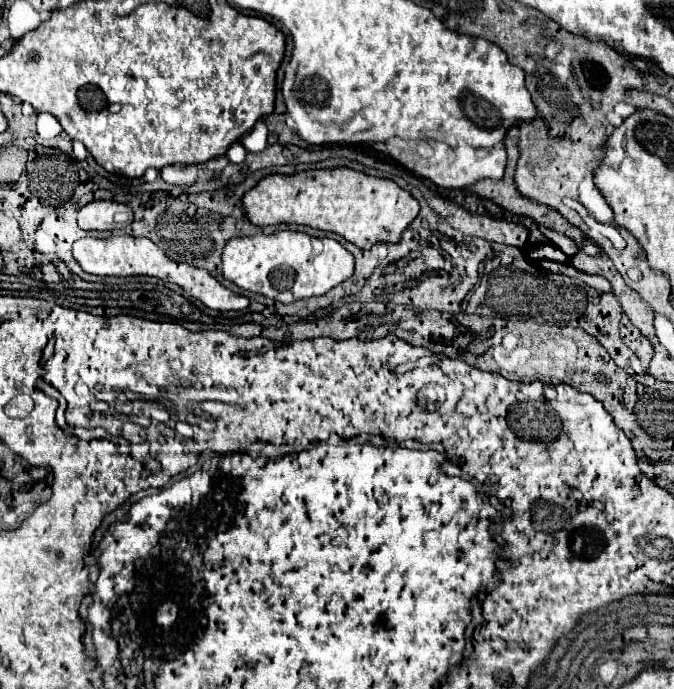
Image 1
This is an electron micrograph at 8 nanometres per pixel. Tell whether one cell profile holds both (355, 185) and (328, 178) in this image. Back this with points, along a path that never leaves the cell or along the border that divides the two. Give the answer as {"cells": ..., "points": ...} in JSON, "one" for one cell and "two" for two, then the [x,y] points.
{"cells":"one","points":[[340,188]]}

